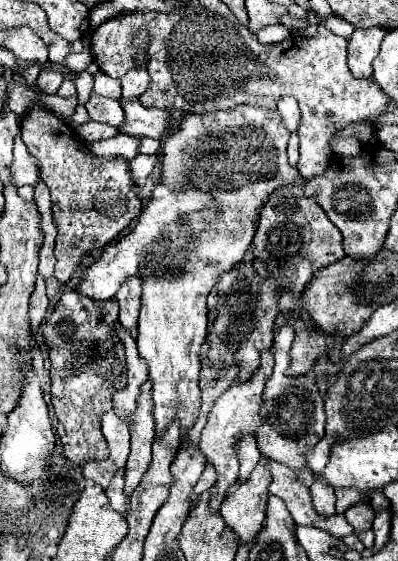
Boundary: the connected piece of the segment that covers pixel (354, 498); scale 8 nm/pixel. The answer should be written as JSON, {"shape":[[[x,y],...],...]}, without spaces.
{"shape":[[[340,488],[340,490],[336,490],[336,514],[342,514],[342,512],[346,512],[352,504],[356,504],[356,502],[370,502],[364,494],[360,494],[358,490],[350,490],[350,488]]]}

